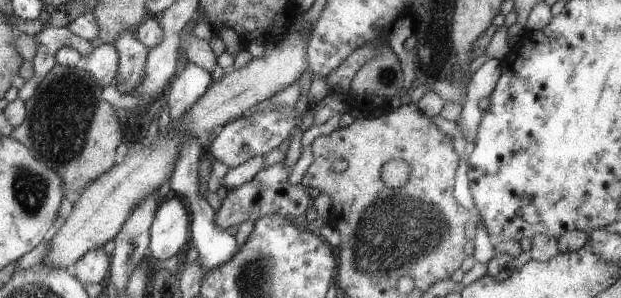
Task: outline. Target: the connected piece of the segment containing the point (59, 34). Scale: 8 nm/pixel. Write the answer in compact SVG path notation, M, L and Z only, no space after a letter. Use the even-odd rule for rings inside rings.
M48 26L32 37L36 42L36 54L32 58L32 70L33 77L38 83L56 64L55 53L60 46L74 48L81 55L79 66L84 63L85 57L93 50L88 40L76 36L66 26Z

